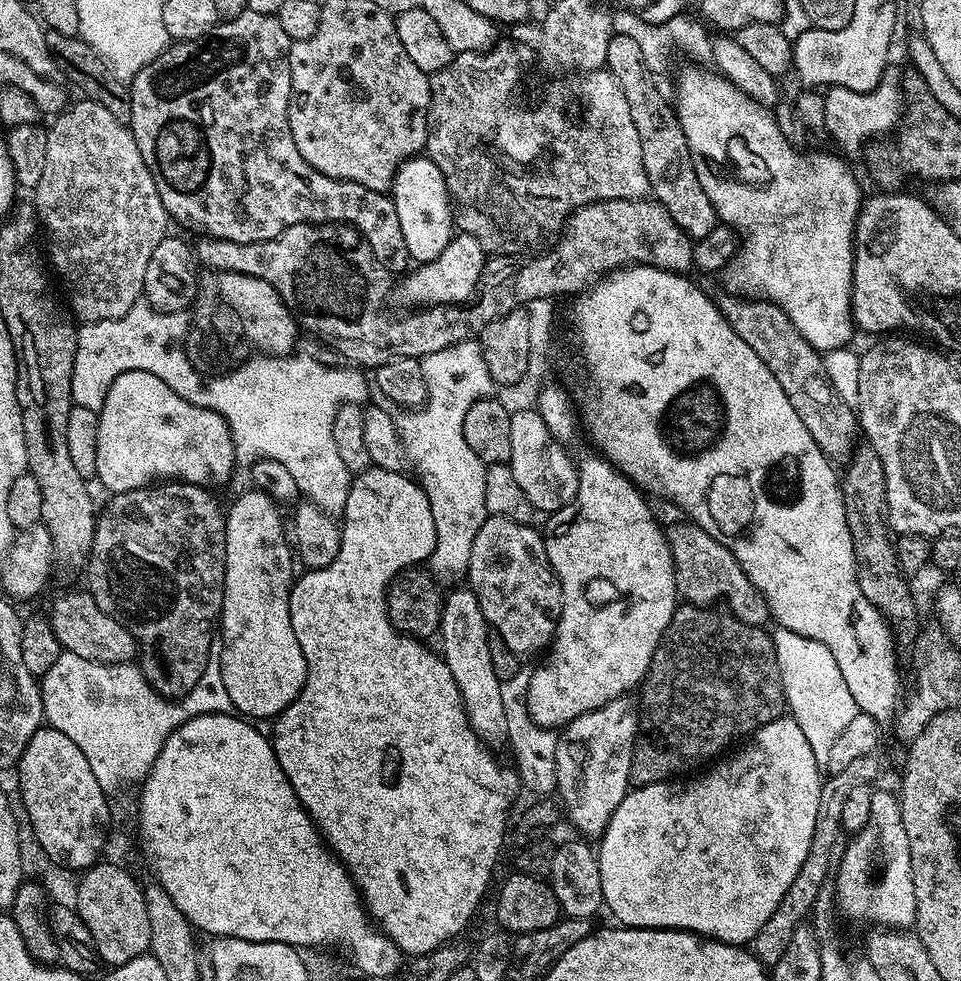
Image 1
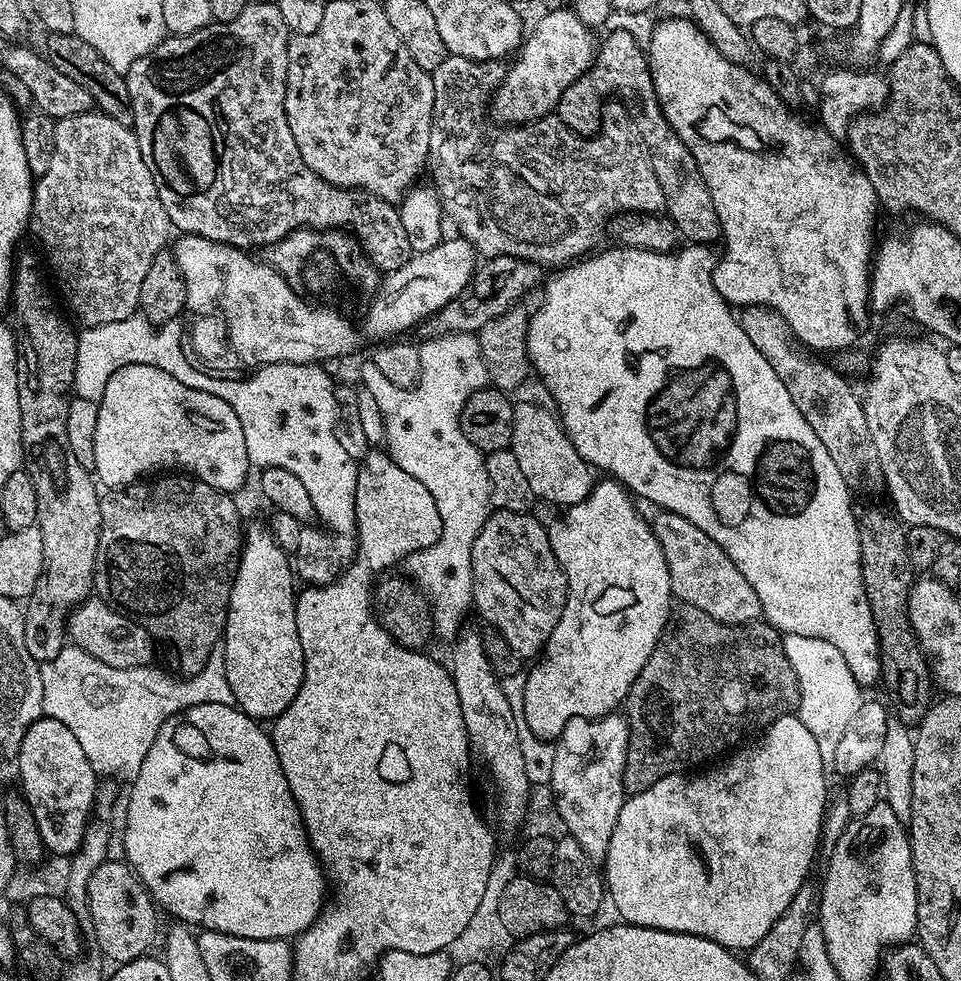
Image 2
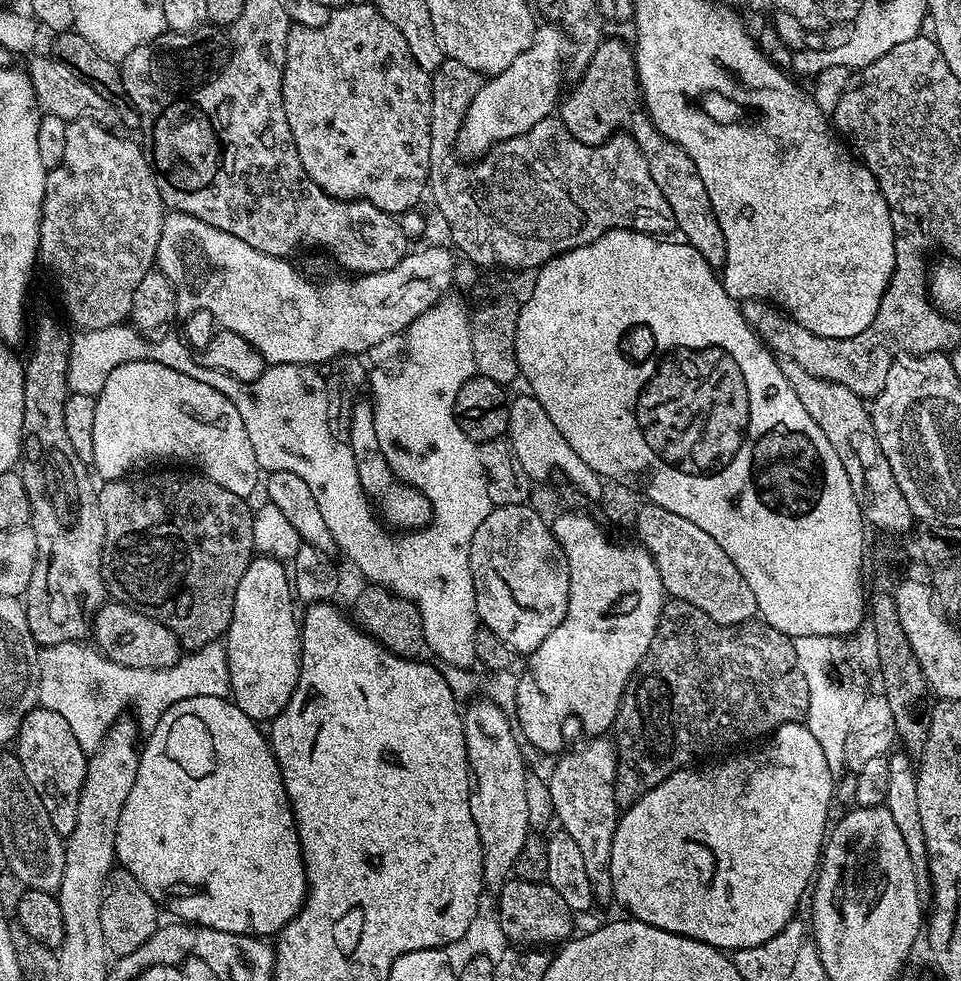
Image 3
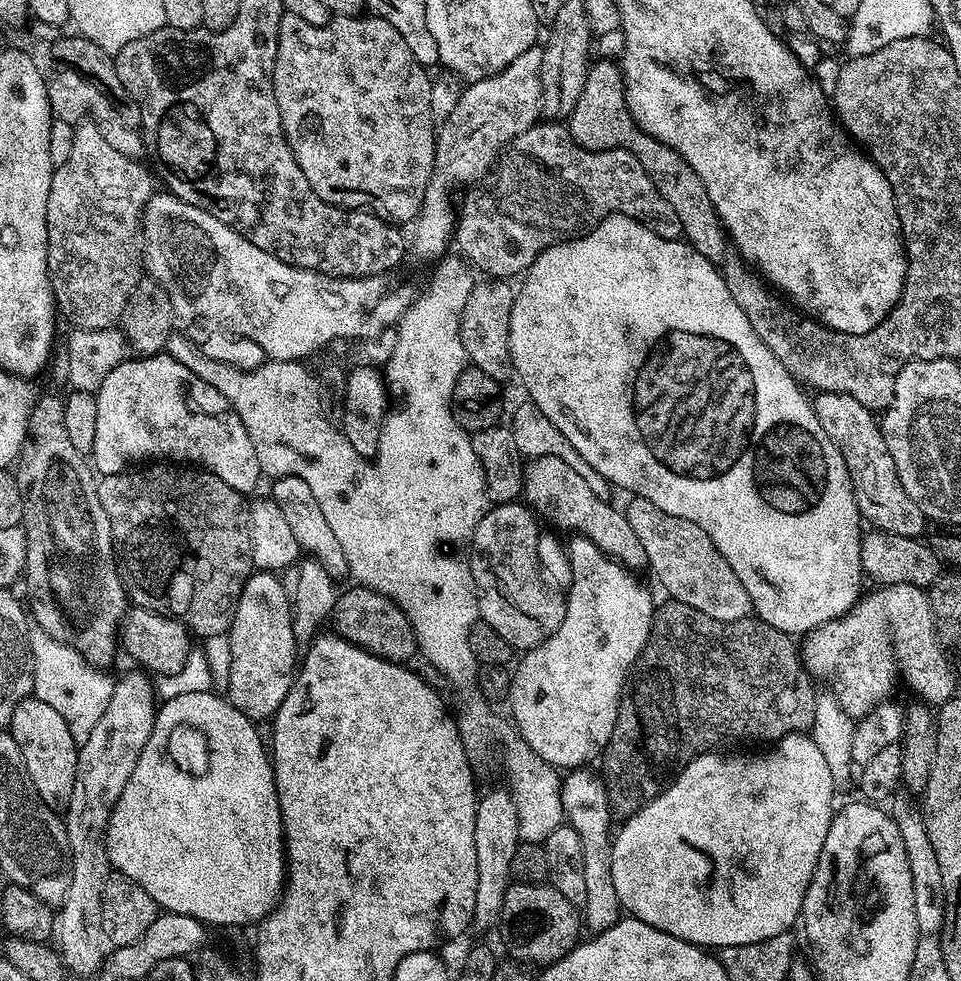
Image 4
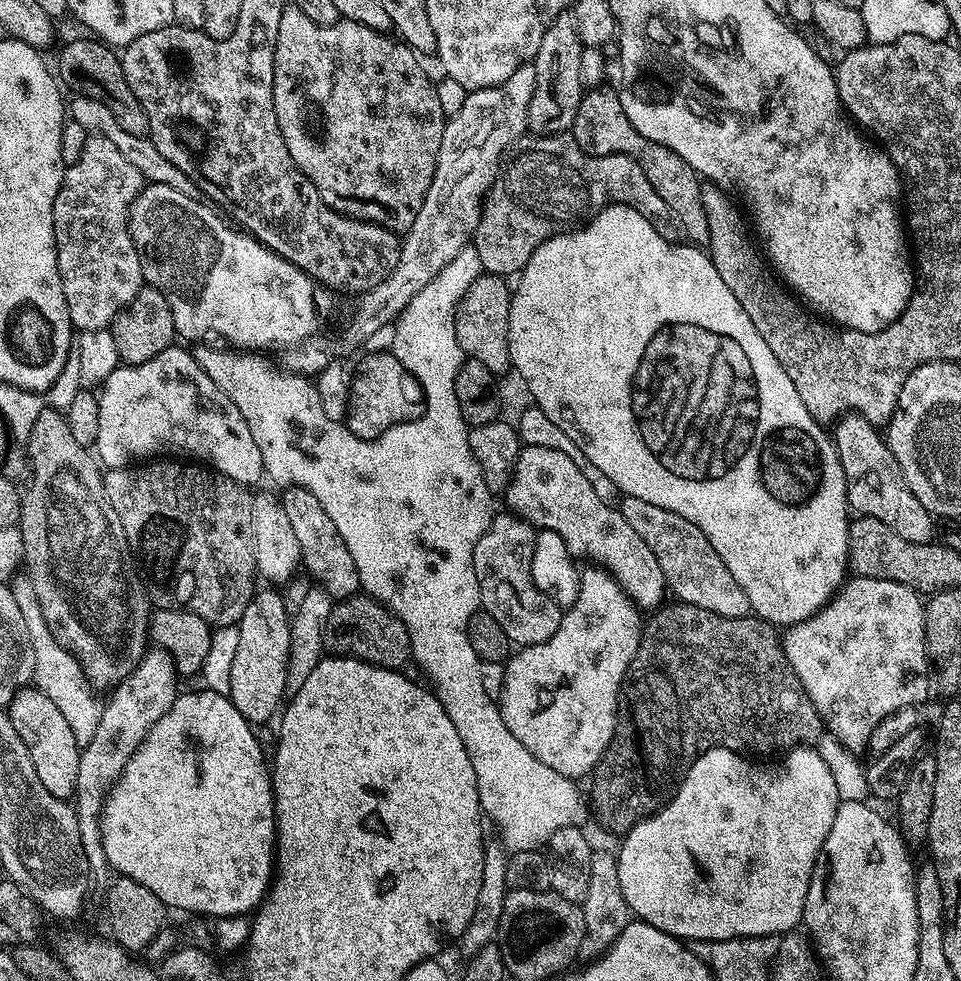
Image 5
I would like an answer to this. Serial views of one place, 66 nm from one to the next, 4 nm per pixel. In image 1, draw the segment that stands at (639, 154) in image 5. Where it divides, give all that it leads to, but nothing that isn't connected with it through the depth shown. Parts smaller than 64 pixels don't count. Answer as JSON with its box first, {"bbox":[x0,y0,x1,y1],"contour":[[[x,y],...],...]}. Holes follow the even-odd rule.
{"bbox":[606,35,718,241],"contour":[[[612,35],[606,68],[622,86],[626,102],[632,104],[634,126],[638,126],[638,138],[642,142],[642,154],[651,195],[662,206],[666,206],[666,210],[670,210],[670,218],[678,222],[680,229],[692,241],[705,240],[718,226],[716,211],[710,198],[706,198],[706,190],[702,190],[702,182],[698,182],[692,151],[686,142],[686,134],[682,134],[682,126],[676,117],[675,107],[671,103],[655,104],[660,88],[656,85],[657,77],[643,60],[641,47],[633,38]]]}

